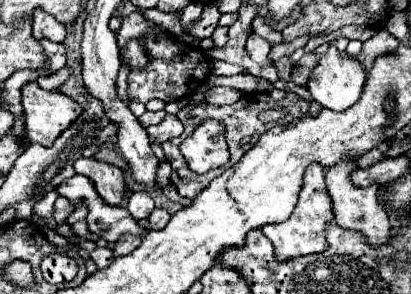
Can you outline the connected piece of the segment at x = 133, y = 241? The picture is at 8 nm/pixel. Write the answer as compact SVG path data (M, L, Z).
M126 235L126 237L120 237L116 247L114 247L114 257L118 255L128 255L132 253L138 245L142 243L142 237L134 237L134 235Z

